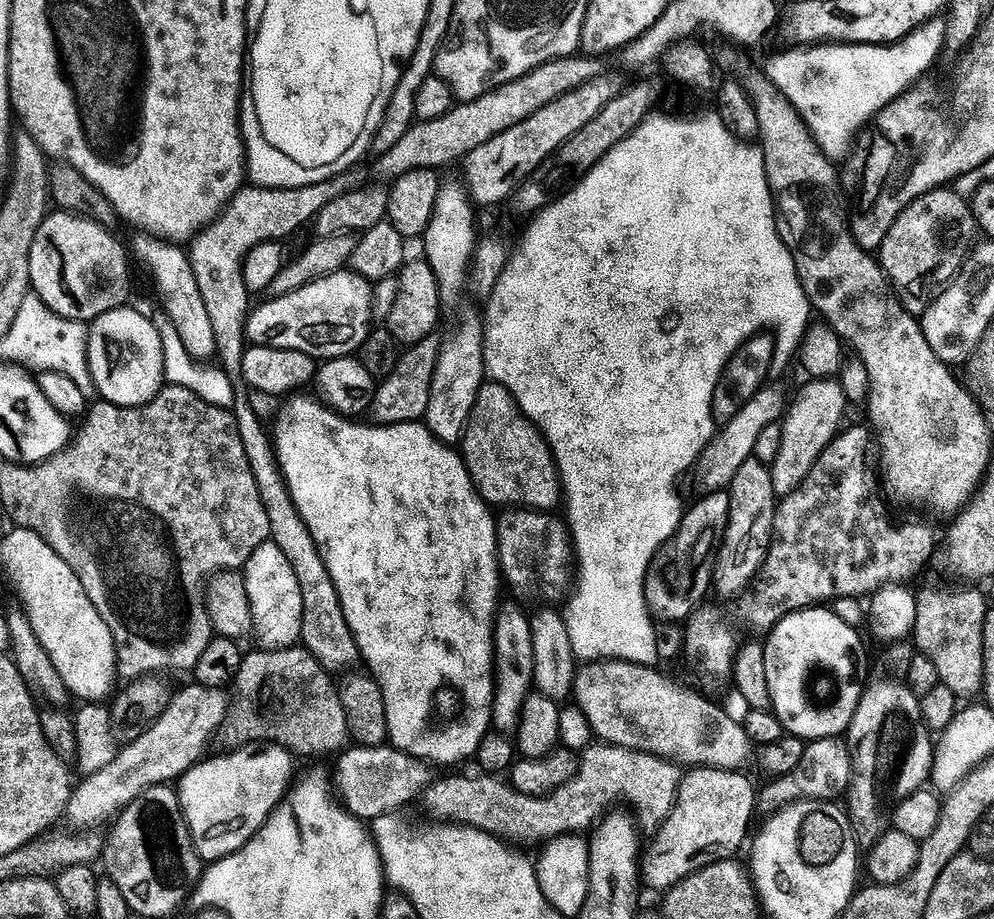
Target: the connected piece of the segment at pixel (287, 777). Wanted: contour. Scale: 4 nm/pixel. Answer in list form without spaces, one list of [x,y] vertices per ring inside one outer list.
[[[252,744],[223,755],[213,755],[212,758],[213,760],[201,759],[178,780],[182,820],[192,836],[196,852],[204,862],[226,858],[239,850],[243,844],[247,844],[255,836],[256,831],[268,821],[269,814],[288,795],[288,789],[294,780],[294,775],[292,776],[294,756],[278,745]]]

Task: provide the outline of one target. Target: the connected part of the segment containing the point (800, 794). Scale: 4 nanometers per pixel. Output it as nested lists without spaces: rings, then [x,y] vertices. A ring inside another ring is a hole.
[[[839,739],[813,740],[805,745],[804,753],[800,755],[798,766],[788,776],[788,788],[790,792],[784,792],[784,784],[775,786],[771,781],[759,791],[758,796],[764,799],[759,809],[766,814],[772,814],[799,800],[819,800],[821,802],[839,801],[844,788],[849,789],[853,785],[853,753],[847,743]]]

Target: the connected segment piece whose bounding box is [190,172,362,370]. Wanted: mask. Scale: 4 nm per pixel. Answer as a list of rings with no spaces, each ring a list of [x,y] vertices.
[[[356,172],[336,176],[333,180],[323,180],[298,188],[246,186],[240,189],[224,211],[193,239],[190,259],[194,278],[198,282],[202,302],[206,302],[206,314],[210,314],[218,356],[219,359],[224,359],[222,364],[225,369],[239,369],[246,351],[250,293],[244,281],[244,259],[249,250],[260,243],[283,241],[282,238],[315,221],[328,202],[334,201],[339,195],[357,191],[362,184]]]

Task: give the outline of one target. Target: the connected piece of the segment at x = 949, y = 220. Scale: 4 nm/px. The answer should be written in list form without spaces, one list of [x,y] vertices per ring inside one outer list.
[[[951,187],[922,194],[922,198],[902,210],[882,242],[878,259],[896,299],[907,312],[920,314],[925,311],[937,289],[947,285],[964,267],[977,239],[975,236],[978,236],[978,229],[972,205]]]

